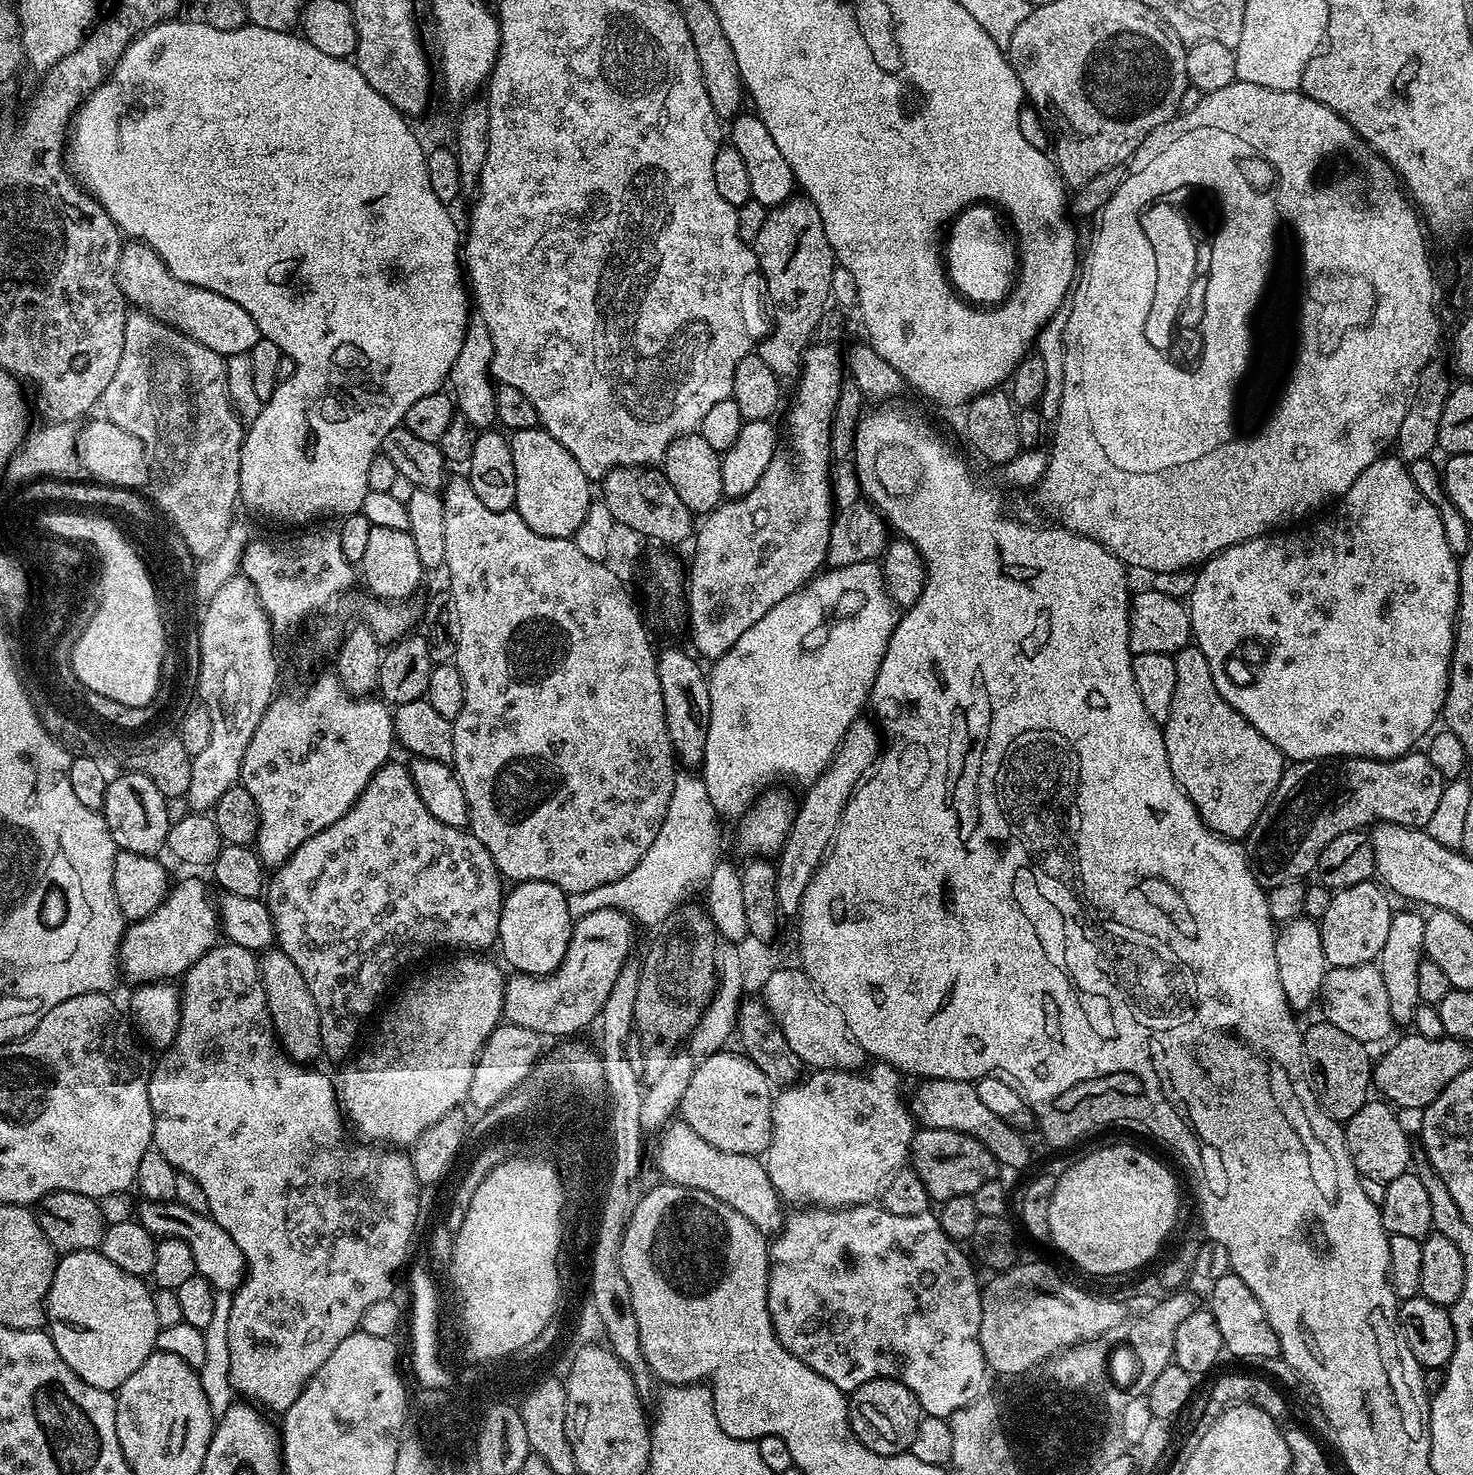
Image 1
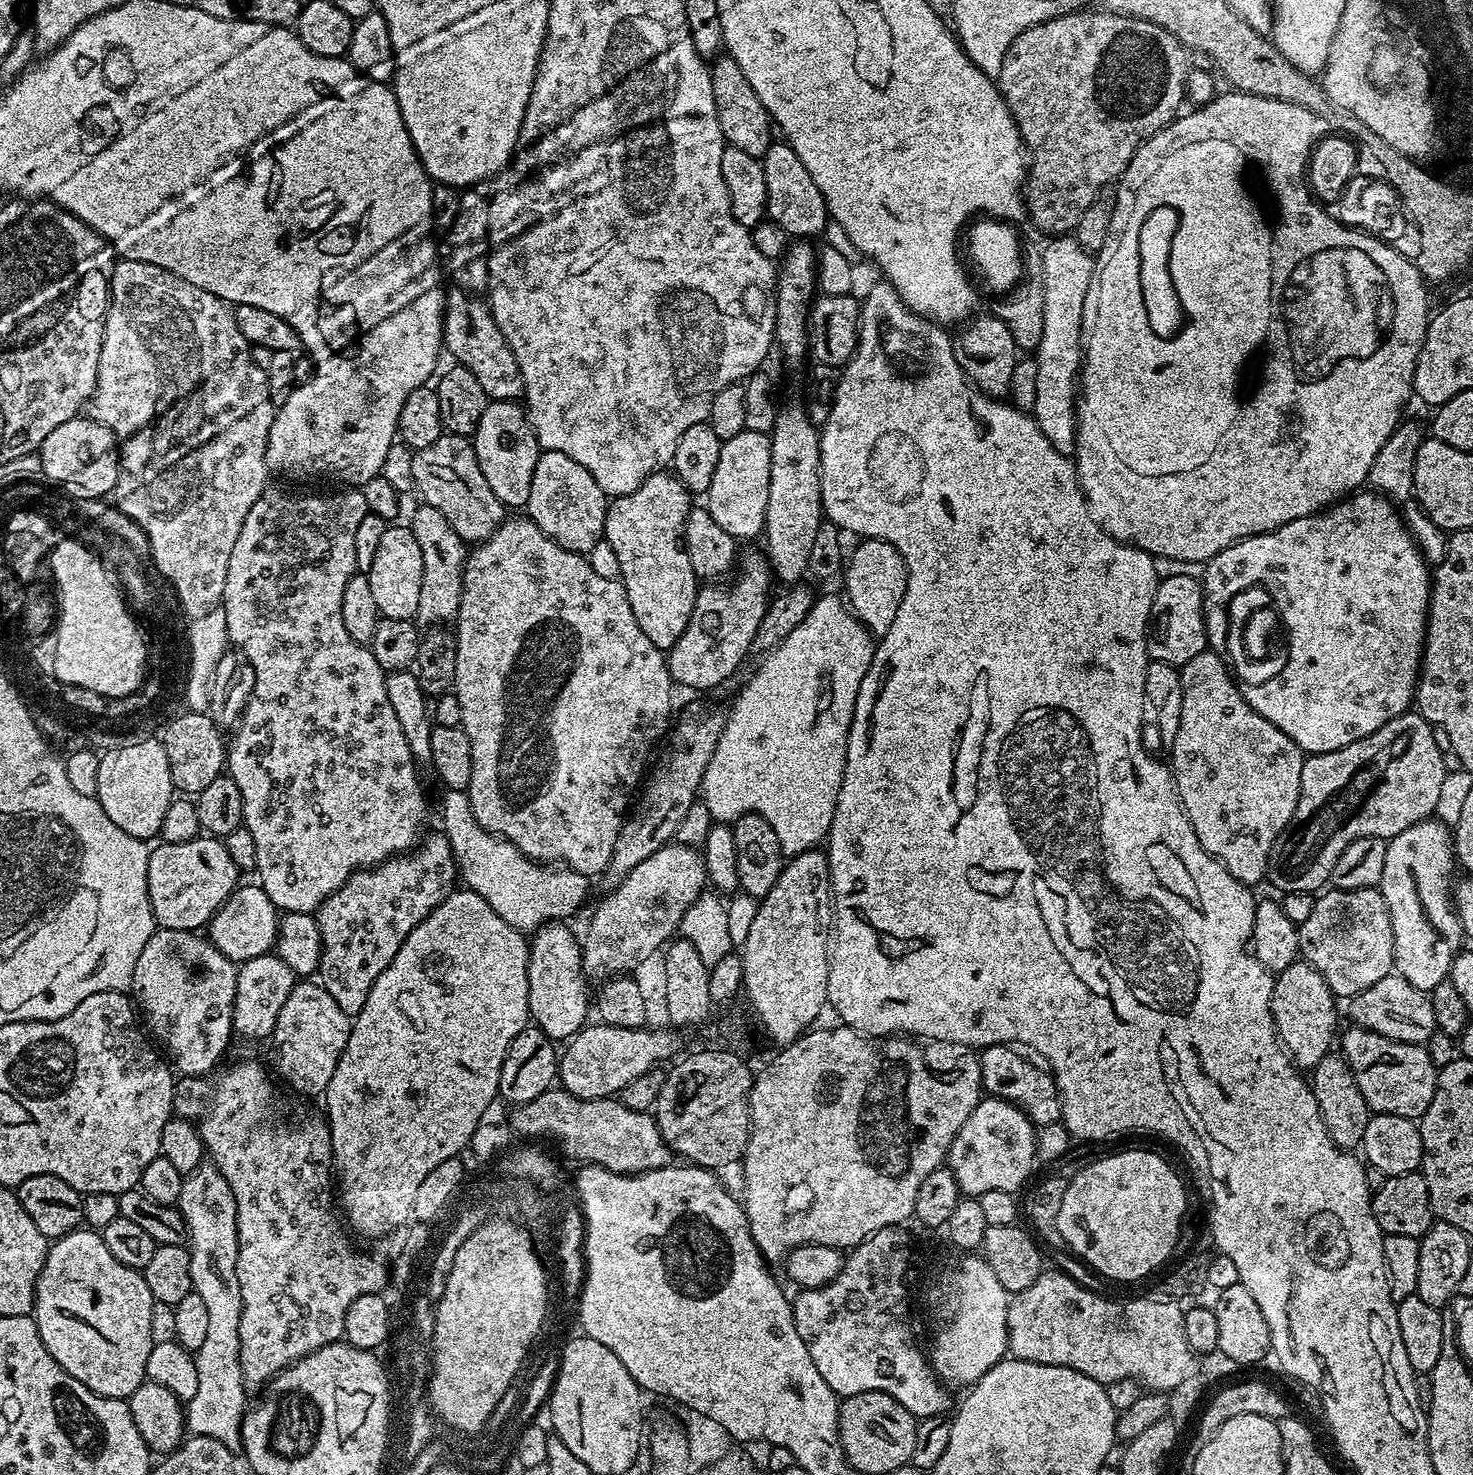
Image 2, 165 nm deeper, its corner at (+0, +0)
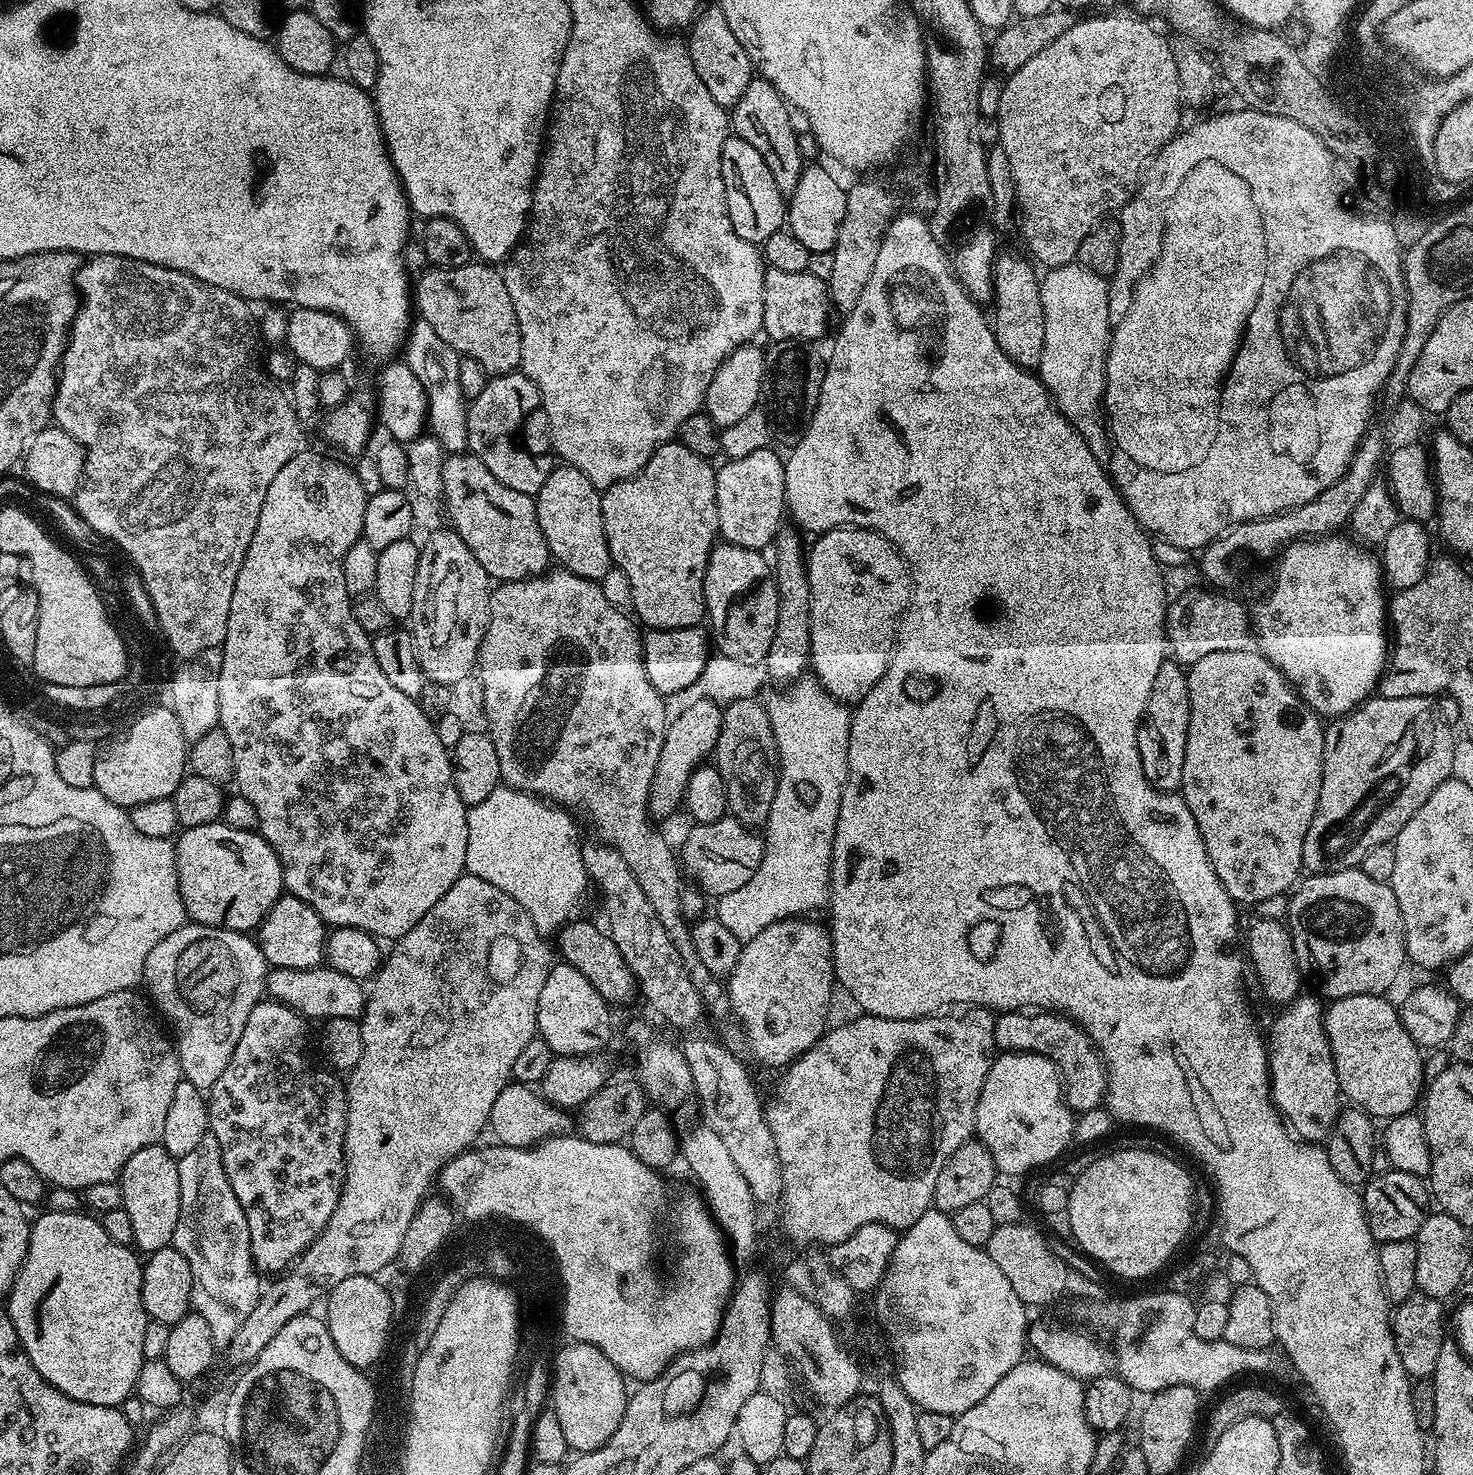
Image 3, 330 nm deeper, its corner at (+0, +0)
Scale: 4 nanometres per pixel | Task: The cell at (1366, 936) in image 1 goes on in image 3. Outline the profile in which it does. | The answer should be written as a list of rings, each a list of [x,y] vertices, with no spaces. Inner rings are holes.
[[[1359,866],[1337,872],[1317,872],[1307,878],[1309,880],[1301,879],[1291,893],[1286,917],[1301,977],[1307,983],[1309,980],[1321,997],[1328,996],[1329,1001],[1350,998],[1354,994],[1387,993],[1400,967],[1406,964],[1402,910],[1398,910],[1398,898],[1394,898],[1391,883],[1374,882]]]

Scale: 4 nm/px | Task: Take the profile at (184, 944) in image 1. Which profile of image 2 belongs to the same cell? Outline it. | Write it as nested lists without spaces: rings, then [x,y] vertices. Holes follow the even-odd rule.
[[[241,883],[206,925],[206,936],[226,958],[243,962],[269,955],[275,949],[281,917],[274,902],[270,902],[266,890],[259,883]]]

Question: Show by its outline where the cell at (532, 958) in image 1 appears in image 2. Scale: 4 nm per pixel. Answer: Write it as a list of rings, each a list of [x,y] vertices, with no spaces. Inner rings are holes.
[[[564,922],[543,924],[531,937],[528,950],[528,1015],[554,1042],[567,1041],[590,1020],[590,981],[584,974],[582,944],[568,926]]]

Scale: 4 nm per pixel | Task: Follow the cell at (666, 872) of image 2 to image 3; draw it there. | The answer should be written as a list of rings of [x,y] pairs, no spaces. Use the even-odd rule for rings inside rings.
[[[725,814],[718,822],[696,824],[684,840],[684,849],[679,849],[678,856],[682,861],[685,873],[693,876],[695,887],[712,898],[719,898],[742,890],[758,866],[762,866],[765,837],[759,831],[745,828],[744,823],[735,820],[731,814]]]

